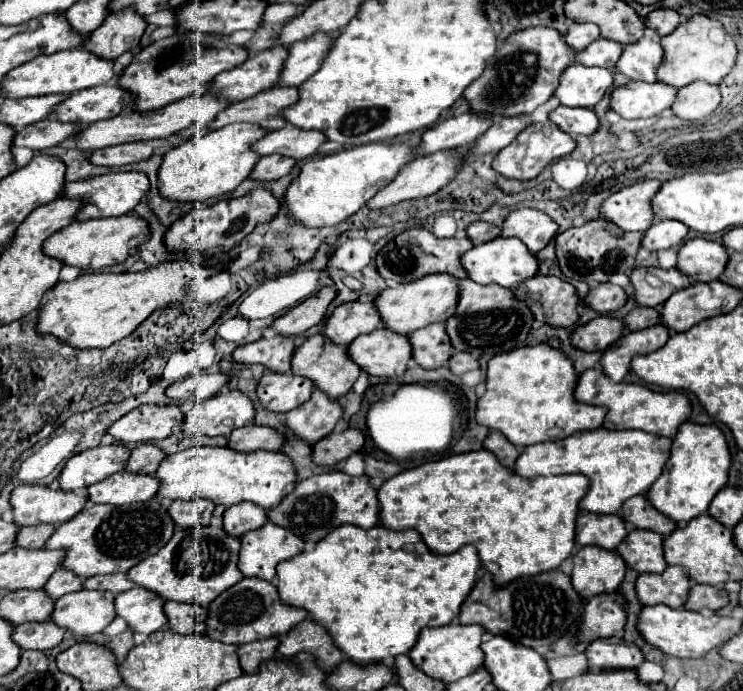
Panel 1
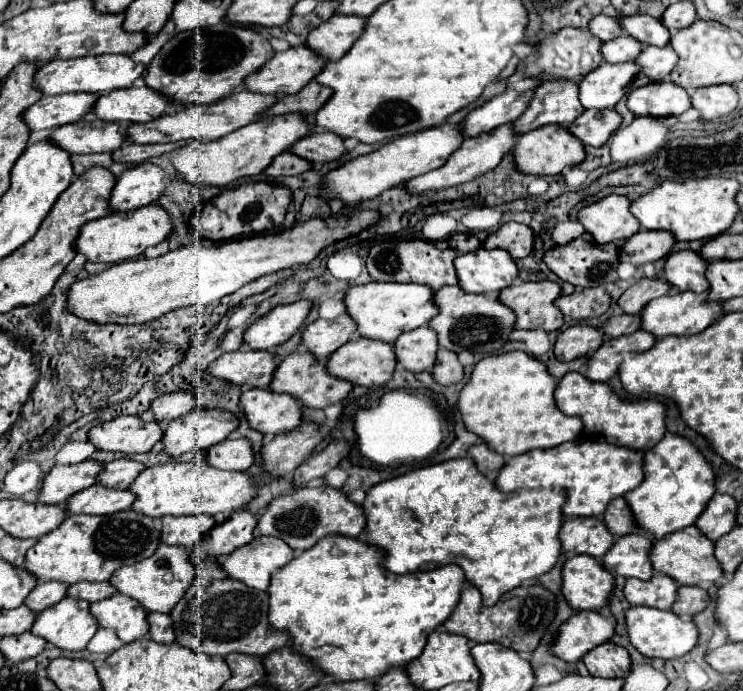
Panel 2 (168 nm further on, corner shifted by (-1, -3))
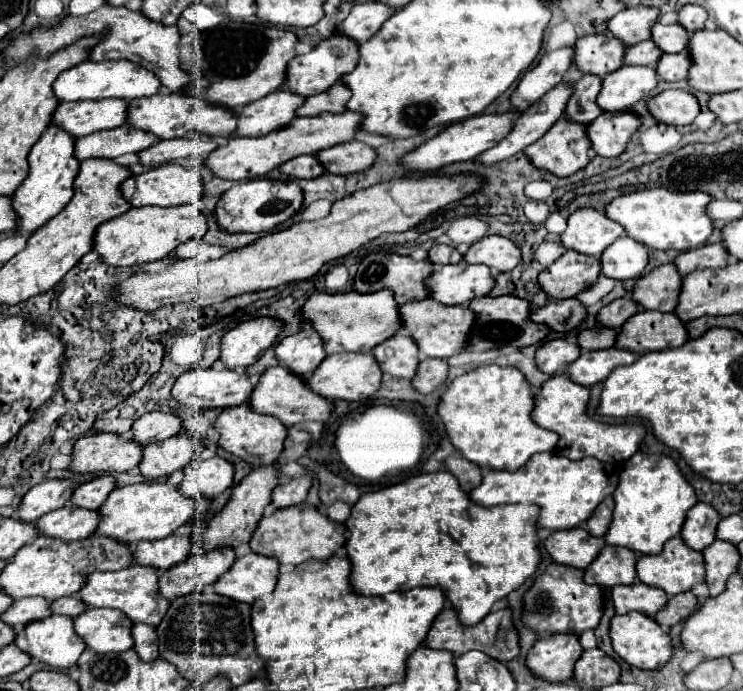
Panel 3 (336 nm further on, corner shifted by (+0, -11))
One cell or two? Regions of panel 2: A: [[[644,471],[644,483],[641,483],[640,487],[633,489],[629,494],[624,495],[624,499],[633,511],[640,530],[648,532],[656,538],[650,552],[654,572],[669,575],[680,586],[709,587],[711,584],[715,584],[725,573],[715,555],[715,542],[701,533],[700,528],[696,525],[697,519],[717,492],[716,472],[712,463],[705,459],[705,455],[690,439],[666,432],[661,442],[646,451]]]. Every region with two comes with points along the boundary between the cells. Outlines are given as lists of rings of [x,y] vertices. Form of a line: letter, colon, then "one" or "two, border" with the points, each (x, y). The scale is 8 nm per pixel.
A: two, border (695, 524), (688, 524), (656, 539)

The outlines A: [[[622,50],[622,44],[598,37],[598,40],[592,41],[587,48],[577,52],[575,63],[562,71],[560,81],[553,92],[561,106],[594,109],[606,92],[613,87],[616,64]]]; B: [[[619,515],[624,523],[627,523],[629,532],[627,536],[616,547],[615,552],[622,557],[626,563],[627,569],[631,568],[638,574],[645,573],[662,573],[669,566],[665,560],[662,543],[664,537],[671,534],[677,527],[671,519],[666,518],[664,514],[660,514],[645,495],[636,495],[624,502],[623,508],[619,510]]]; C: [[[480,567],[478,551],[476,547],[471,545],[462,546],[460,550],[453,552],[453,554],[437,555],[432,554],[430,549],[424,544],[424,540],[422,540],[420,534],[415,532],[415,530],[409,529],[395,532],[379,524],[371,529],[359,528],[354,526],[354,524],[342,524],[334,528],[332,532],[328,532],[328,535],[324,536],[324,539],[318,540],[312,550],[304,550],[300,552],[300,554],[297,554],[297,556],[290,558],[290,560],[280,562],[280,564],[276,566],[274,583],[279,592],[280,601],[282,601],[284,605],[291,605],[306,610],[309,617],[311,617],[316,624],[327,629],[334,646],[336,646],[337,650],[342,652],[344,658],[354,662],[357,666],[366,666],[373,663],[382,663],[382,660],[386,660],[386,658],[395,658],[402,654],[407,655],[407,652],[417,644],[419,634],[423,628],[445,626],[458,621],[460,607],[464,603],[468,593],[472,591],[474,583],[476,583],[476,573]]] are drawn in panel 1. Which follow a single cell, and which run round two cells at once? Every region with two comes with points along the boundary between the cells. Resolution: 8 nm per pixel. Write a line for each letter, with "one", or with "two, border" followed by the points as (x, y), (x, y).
A: two, border (575, 63), (606, 67), (614, 71)
B: two, border (630, 528), (650, 529), (663, 537)
C: one

